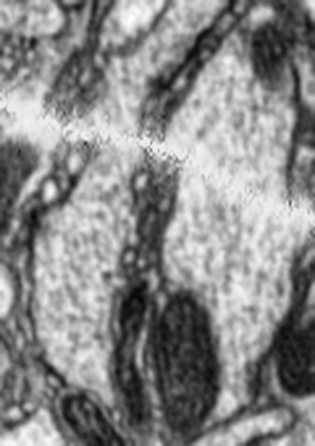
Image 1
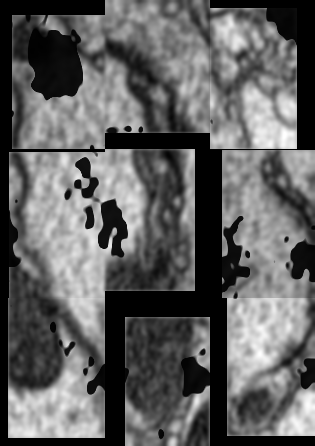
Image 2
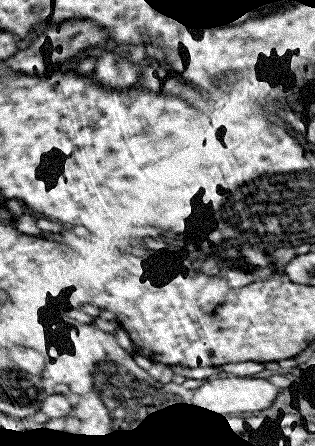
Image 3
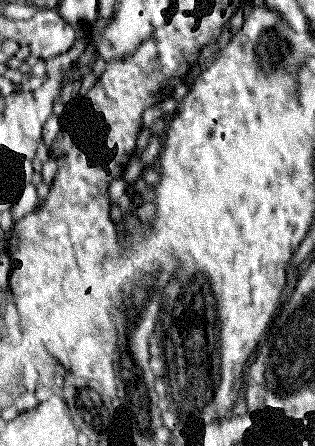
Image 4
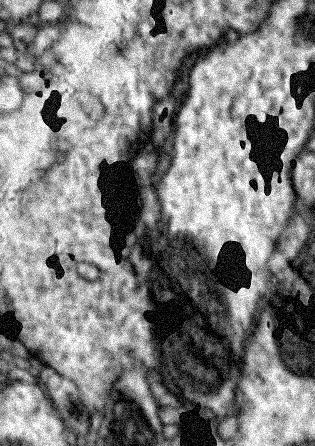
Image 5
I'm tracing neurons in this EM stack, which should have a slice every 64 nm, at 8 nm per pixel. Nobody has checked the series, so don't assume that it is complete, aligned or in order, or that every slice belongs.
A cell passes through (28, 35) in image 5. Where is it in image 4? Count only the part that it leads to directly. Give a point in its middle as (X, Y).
(9, 48)

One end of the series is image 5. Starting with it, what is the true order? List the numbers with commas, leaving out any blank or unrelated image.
5, 2, 3, 4, 1

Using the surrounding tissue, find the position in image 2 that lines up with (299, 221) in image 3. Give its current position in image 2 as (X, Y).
(166, 372)

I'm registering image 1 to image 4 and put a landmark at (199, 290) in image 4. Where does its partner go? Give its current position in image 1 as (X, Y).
(186, 297)

